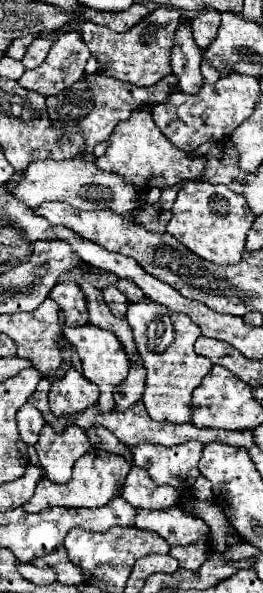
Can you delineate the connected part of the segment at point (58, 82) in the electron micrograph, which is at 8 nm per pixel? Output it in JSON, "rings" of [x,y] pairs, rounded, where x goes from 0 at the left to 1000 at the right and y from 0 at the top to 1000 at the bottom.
{"rings":[[[300,52],[224,56],[186,83],[179,99],[141,116],[95,120],[72,133],[72,143],[171,164],[217,160],[308,133],[338,96],[346,89]]]}

